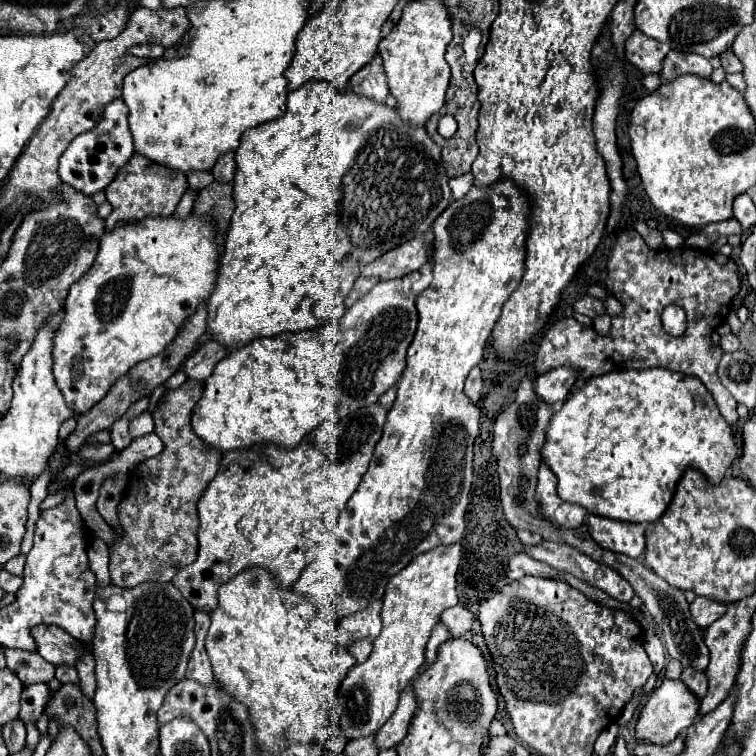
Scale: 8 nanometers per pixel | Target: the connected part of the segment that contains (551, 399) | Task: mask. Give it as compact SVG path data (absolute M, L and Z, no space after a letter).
M566 366L554 368L536 378L536 392L540 398L548 400L548 404L558 404L568 396L578 376L580 376L578 368L566 368Z

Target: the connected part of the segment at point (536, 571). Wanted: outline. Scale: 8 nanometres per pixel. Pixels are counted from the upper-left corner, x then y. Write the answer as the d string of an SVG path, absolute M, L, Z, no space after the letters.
M518 554L518 556L512 556L510 560L510 572L508 576L512 580L516 578L522 578L522 576L542 576L542 578L560 578L560 572L550 568L548 564L544 562L538 562L536 558L528 556L528 554Z

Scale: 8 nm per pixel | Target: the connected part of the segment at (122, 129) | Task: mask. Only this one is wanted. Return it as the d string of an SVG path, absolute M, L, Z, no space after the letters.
M114 100L112 104L106 106L104 118L100 120L100 126L96 126L92 132L76 136L72 144L66 148L66 152L60 156L60 168L58 174L62 182L72 186L74 190L92 196L100 190L104 190L116 176L116 172L132 158L134 154L134 144L132 136L128 132L128 122L126 122L126 104L122 100Z

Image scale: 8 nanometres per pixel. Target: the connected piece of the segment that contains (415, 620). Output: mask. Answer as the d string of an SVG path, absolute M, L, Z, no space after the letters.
M460 542L436 546L430 552L416 556L402 572L398 572L396 576L390 578L390 582L386 586L386 594L382 598L382 612L380 612L382 632L374 642L374 650L366 662L352 666L352 670L344 678L340 692L338 692L338 708L336 708L338 718L336 720L340 724L340 732L344 732L348 736L348 740L376 734L382 728L382 724L394 714L400 692L410 684L410 680L418 674L418 668L424 664L426 642L428 642L434 626L440 622L440 614L446 608L458 604L456 572L460 568L460 560L462 560L462 544Z

